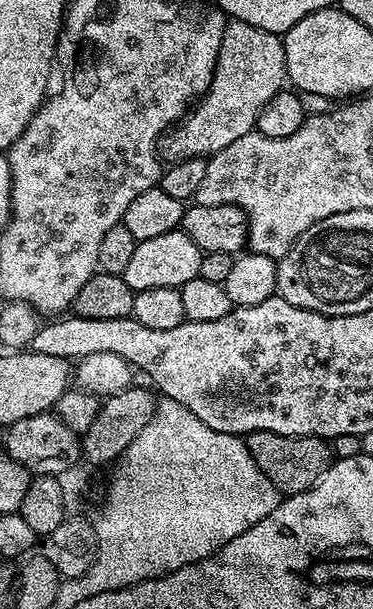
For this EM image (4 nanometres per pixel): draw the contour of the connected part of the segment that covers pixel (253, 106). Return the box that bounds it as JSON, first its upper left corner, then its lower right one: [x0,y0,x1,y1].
[160,19,286,161]

